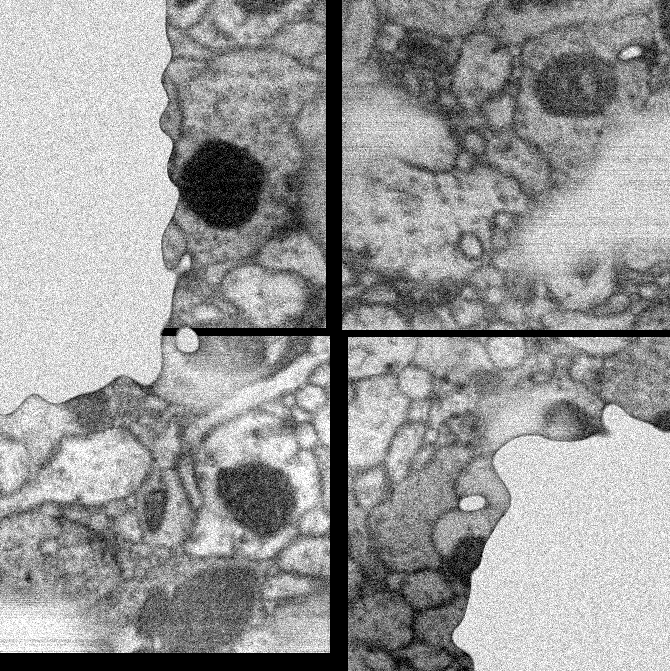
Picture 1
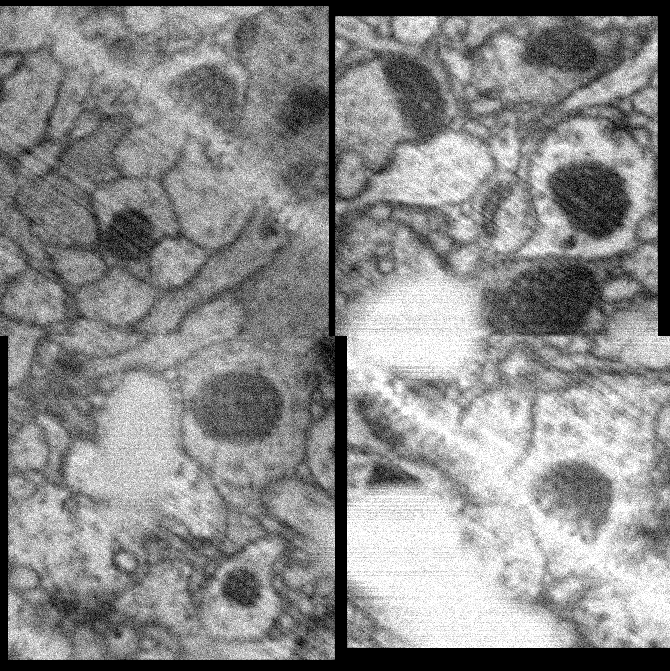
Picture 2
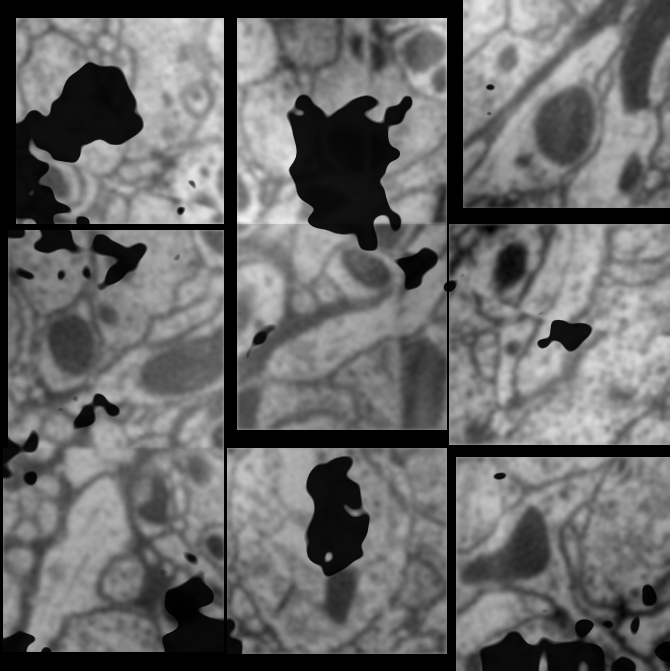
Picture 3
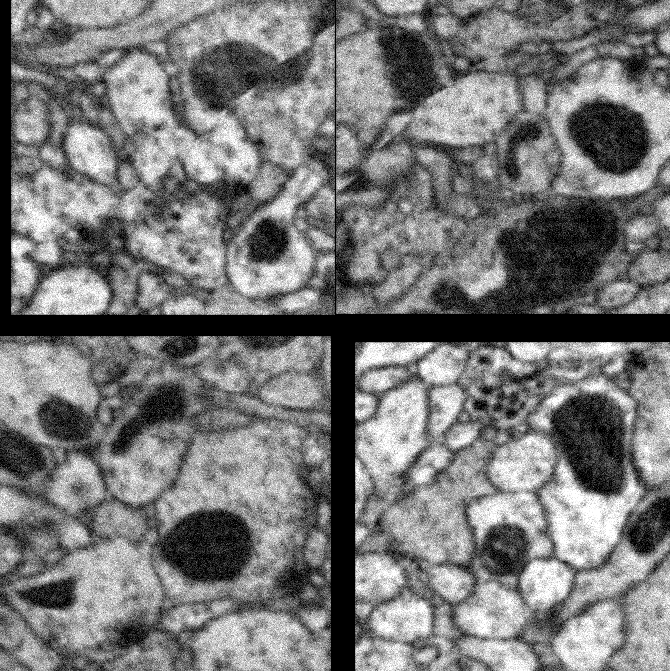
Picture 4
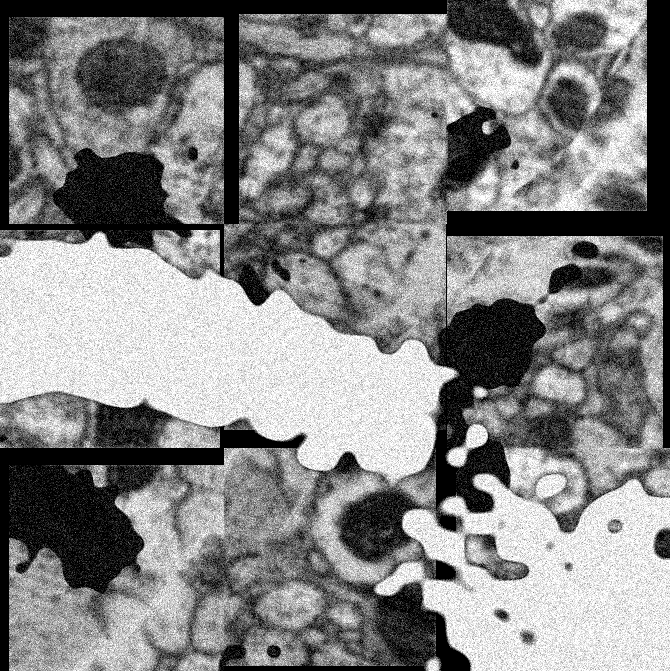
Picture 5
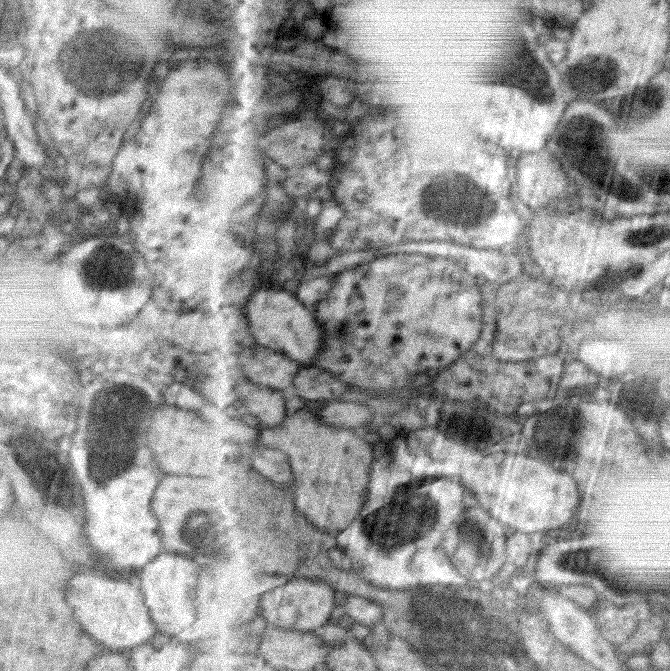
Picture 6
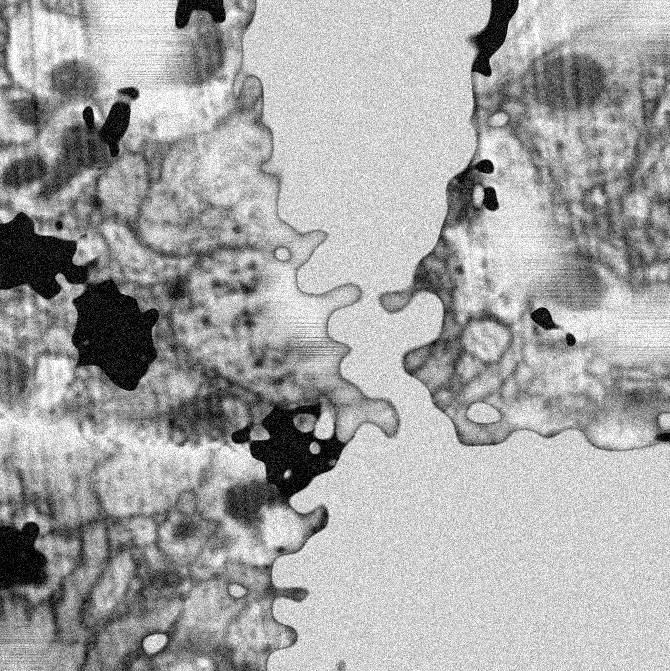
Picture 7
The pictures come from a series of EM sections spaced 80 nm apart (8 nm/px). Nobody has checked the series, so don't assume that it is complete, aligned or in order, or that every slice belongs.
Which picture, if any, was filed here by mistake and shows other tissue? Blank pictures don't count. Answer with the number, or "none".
3

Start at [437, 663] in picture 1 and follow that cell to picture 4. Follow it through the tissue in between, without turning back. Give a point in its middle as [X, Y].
[512, 659]

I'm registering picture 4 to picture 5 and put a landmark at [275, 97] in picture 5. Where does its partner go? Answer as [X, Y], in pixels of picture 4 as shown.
[91, 101]

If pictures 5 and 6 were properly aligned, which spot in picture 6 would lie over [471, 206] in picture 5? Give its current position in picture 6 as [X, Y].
[485, 247]

